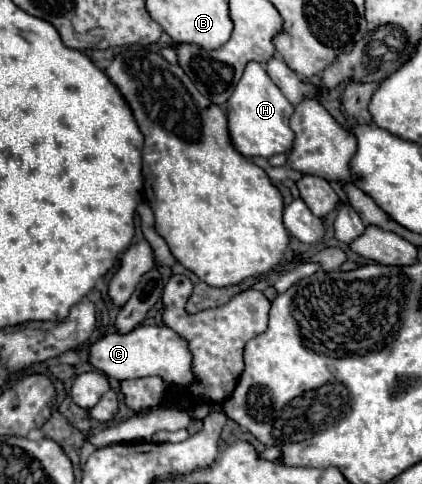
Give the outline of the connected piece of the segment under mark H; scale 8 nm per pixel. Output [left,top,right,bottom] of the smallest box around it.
[227,62,295,158]

